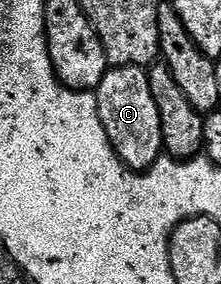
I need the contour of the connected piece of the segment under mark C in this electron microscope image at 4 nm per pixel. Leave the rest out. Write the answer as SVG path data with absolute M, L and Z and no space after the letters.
M113 67L105 73L95 89L98 117L106 129L106 137L114 153L131 171L146 171L162 157L162 117L158 117L158 101L150 93L148 71L143 67Z

